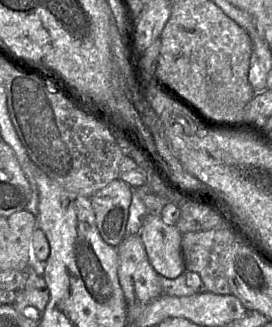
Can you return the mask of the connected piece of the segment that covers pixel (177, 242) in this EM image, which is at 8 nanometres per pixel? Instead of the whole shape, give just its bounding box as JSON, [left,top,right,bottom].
[138,214,184,279]

